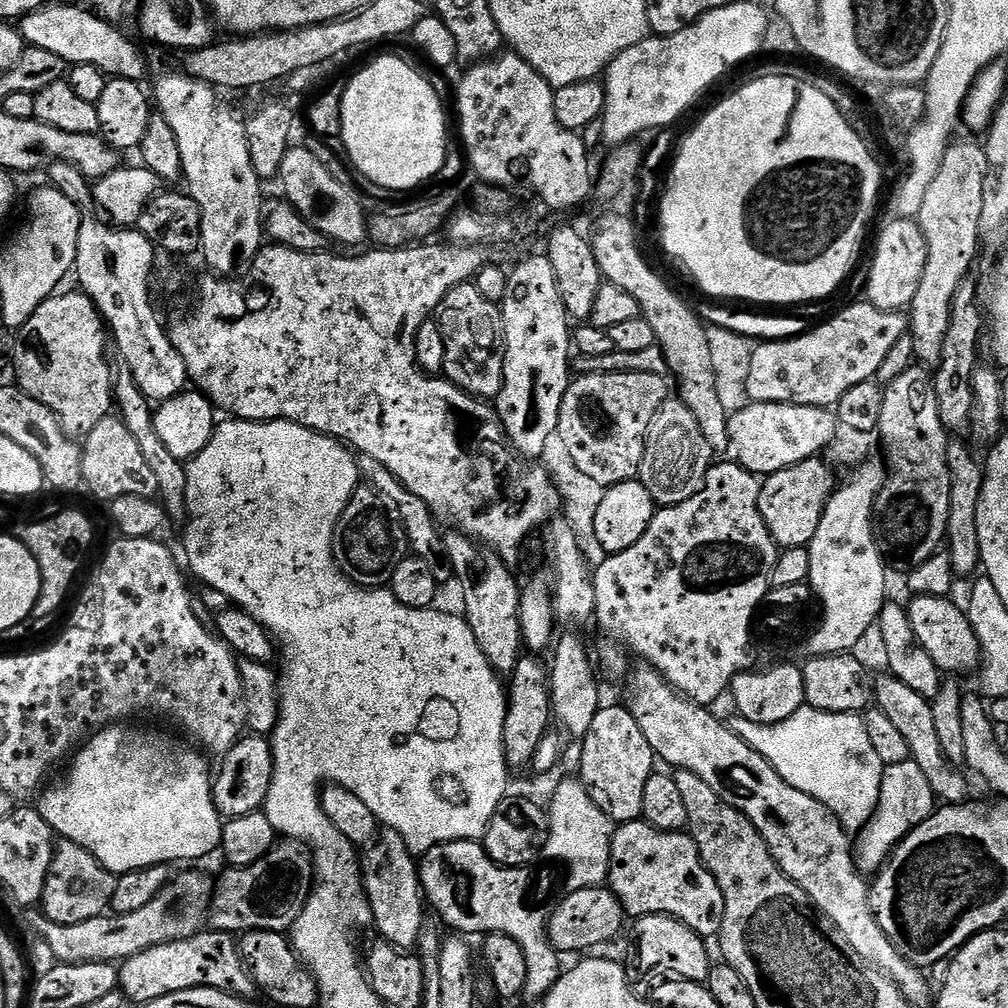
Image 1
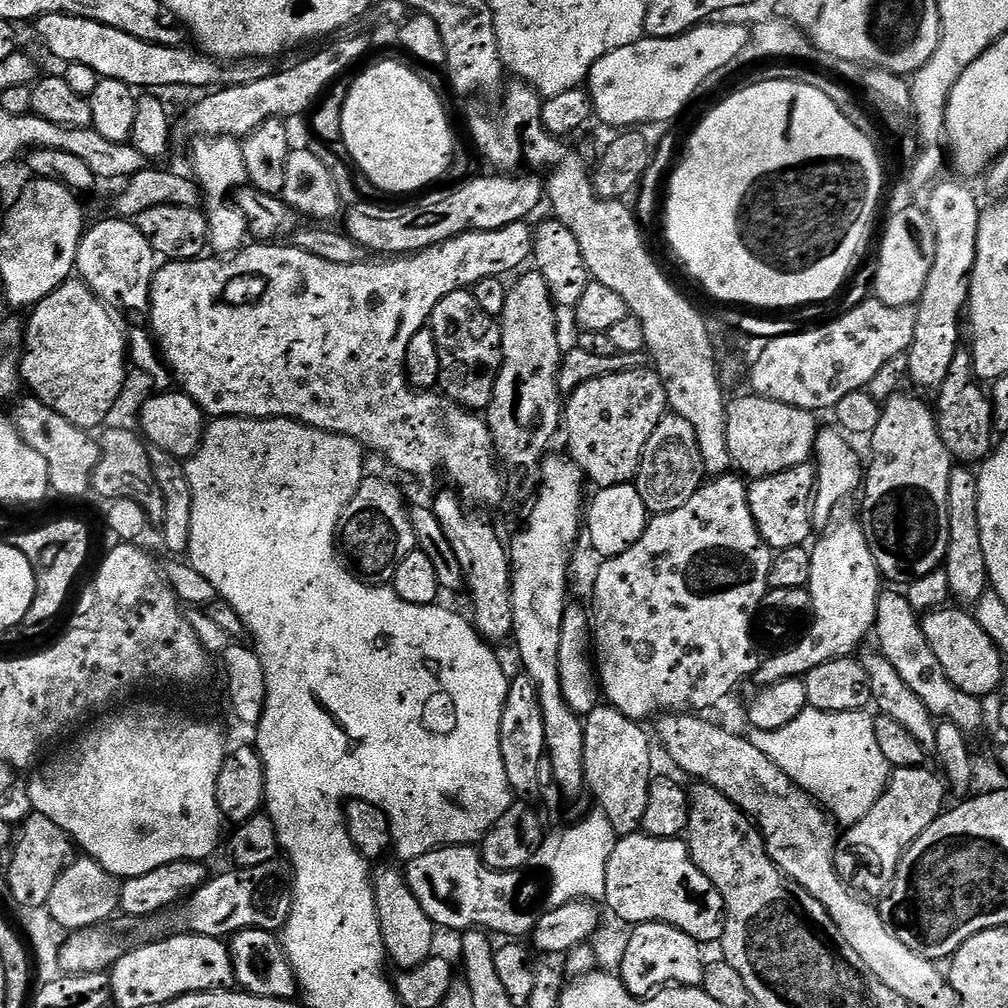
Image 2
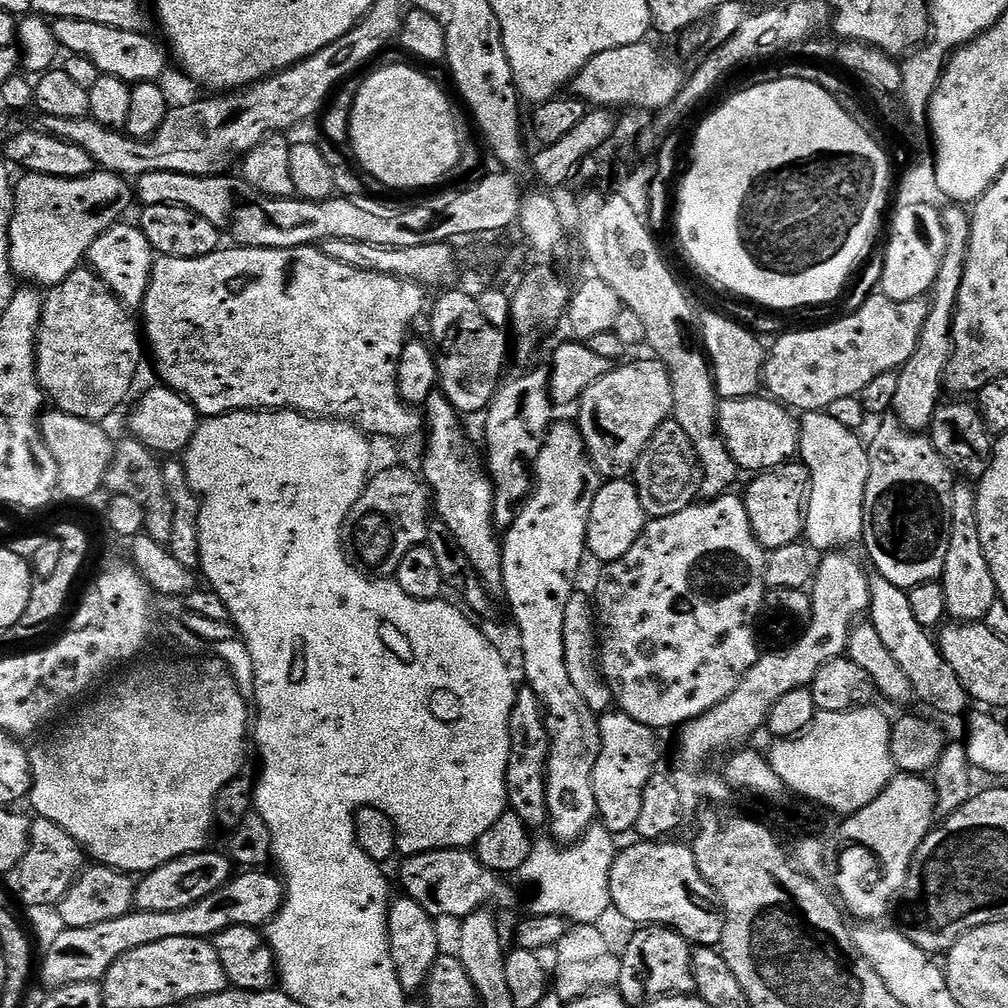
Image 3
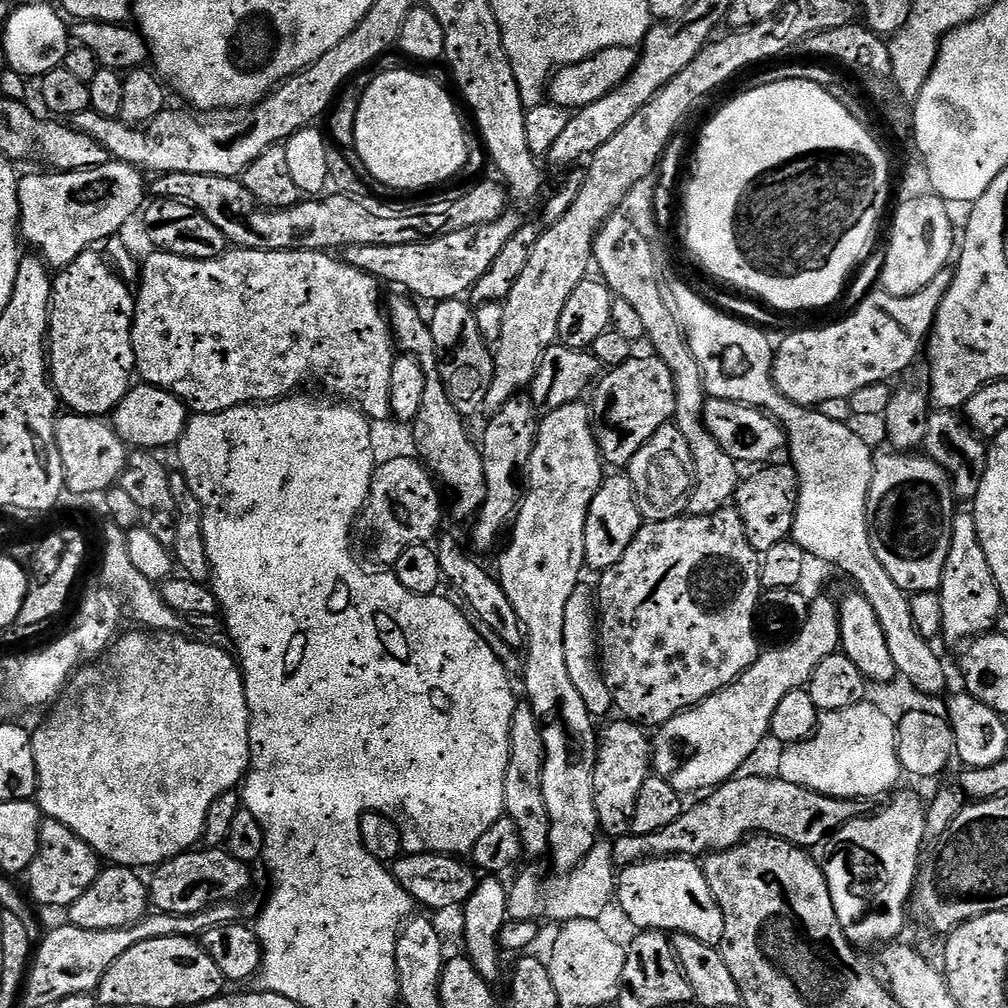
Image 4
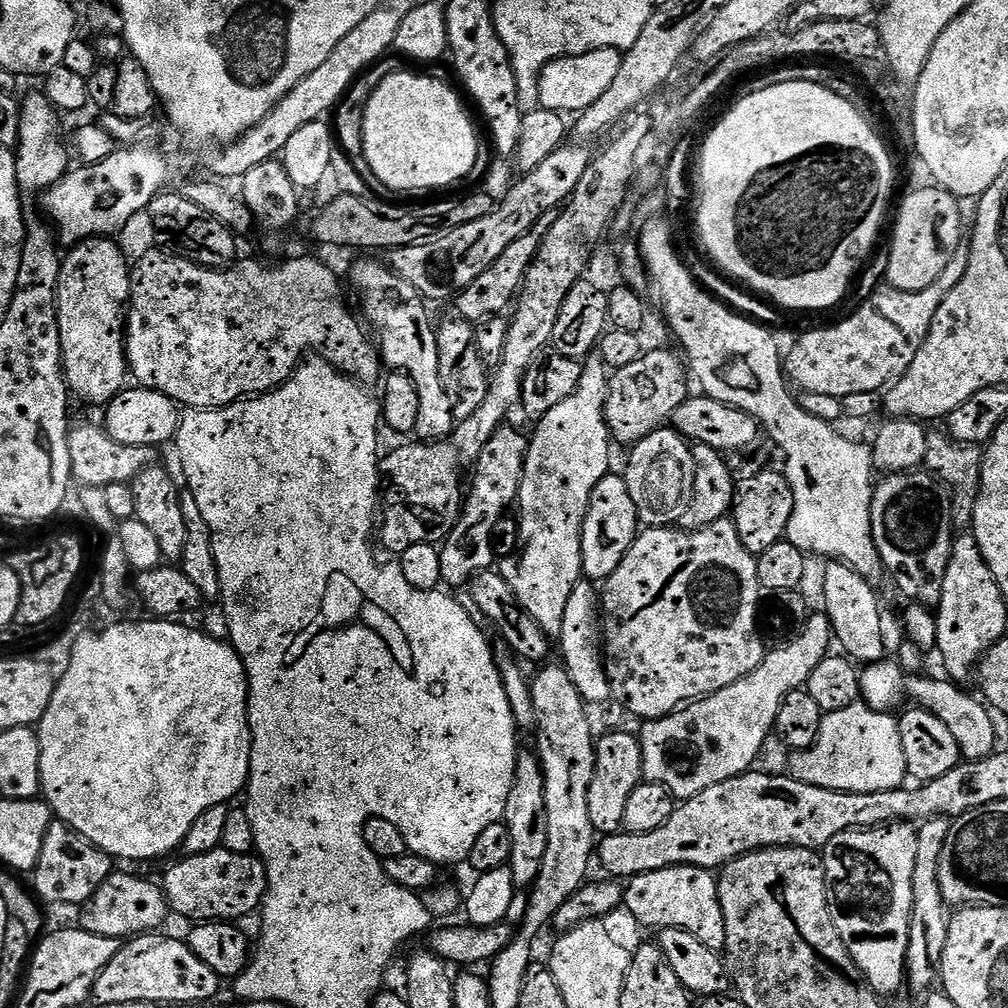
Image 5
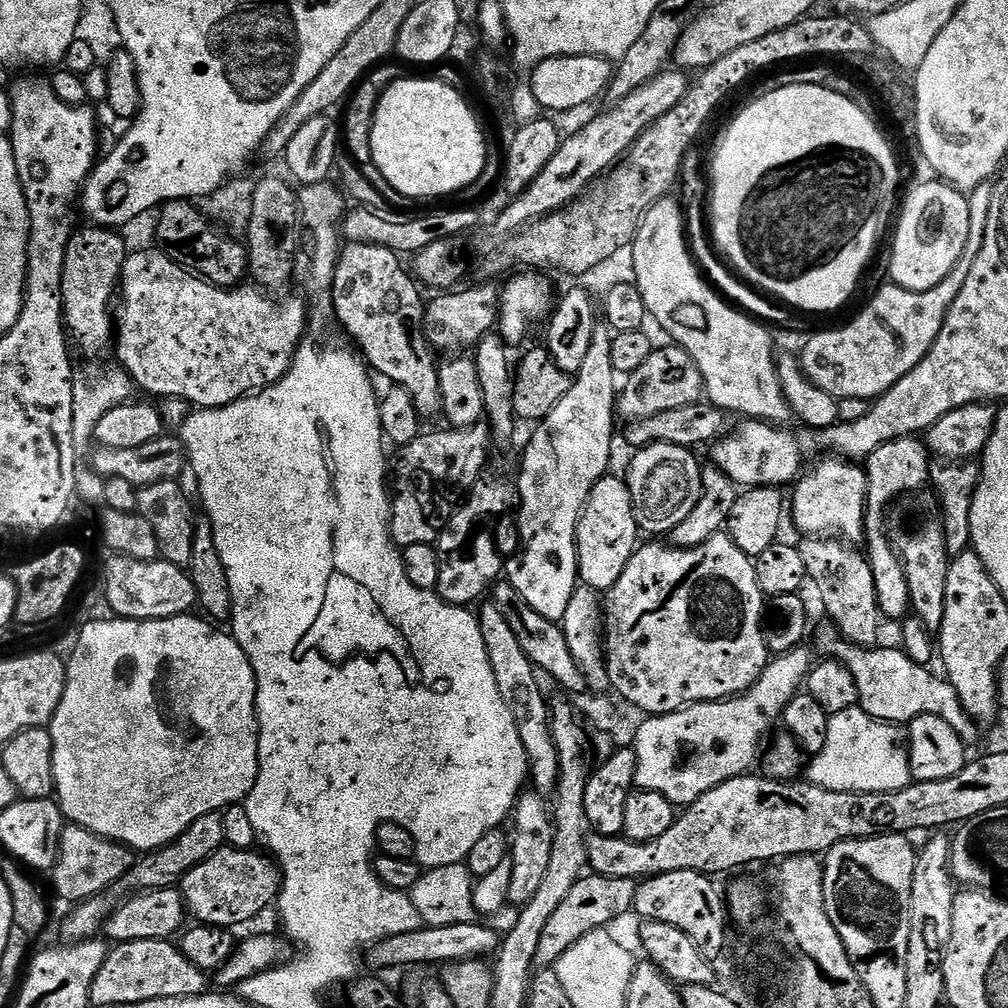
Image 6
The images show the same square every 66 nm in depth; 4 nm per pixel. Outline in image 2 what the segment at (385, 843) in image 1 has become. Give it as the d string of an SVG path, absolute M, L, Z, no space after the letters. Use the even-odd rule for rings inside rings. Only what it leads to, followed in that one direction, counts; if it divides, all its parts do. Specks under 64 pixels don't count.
M384 868L375 873L374 887L376 890L376 905L378 906L378 922L380 923L380 943L387 959L397 964L397 969L416 968L428 957L433 955L436 944L437 925L418 906L418 898L414 898L414 890L410 890L407 875L396 868Z

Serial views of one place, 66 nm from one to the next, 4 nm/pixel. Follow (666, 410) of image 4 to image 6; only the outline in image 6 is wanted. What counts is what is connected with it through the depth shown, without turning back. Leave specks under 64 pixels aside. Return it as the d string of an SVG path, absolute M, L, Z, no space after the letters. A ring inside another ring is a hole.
M679 346L657 347L623 381L618 392L618 412L625 421L650 418L654 414L662 414L662 410L678 410L678 406L690 406L701 399L704 392L704 379L690 354Z

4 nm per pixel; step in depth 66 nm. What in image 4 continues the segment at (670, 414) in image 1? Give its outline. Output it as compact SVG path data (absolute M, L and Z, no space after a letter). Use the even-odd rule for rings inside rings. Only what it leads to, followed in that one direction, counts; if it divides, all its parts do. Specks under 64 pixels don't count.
M669 422L658 429L656 435L634 454L626 466L626 474L634 486L636 505L645 521L672 520L688 511L688 499L696 483L694 462L690 458L690 446L675 423Z

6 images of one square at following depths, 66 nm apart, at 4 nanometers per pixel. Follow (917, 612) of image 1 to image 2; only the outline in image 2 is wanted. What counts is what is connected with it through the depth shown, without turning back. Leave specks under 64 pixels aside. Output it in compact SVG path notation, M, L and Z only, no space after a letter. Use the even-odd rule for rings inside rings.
M952 607L934 608L923 613L924 637L930 650L938 654L938 662L942 662L942 670L946 670L950 683L966 694L987 698L1004 680L1006 657L971 611Z

